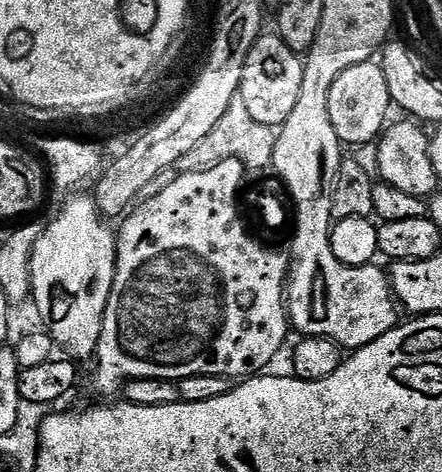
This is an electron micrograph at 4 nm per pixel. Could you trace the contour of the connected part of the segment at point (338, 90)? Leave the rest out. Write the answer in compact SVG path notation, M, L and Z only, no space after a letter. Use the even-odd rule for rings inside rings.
M371 59L348 67L336 83L332 83L332 91L328 91L328 115L332 127L336 131L339 142L346 147L355 147L377 142L383 129L388 124L392 102L390 99L387 80L384 71L377 60Z

